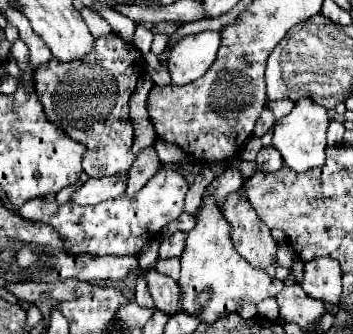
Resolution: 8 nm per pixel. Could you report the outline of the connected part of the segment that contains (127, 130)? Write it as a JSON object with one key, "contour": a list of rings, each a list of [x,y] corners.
{"contour":[[[109,33],[105,37],[95,39],[89,55],[79,57],[77,61],[67,61],[67,63],[63,61],[59,63],[55,57],[51,57],[49,63],[33,71],[35,93],[43,105],[47,119],[55,123],[57,127],[61,127],[61,131],[65,131],[67,137],[87,145],[87,151],[83,157],[83,171],[89,177],[103,177],[103,175],[115,175],[119,171],[129,171],[135,161],[135,155],[131,151],[135,135],[133,135],[133,123],[129,117],[129,99],[139,83],[139,77],[145,75],[143,63],[145,59],[133,43],[127,43],[117,33]]]}

